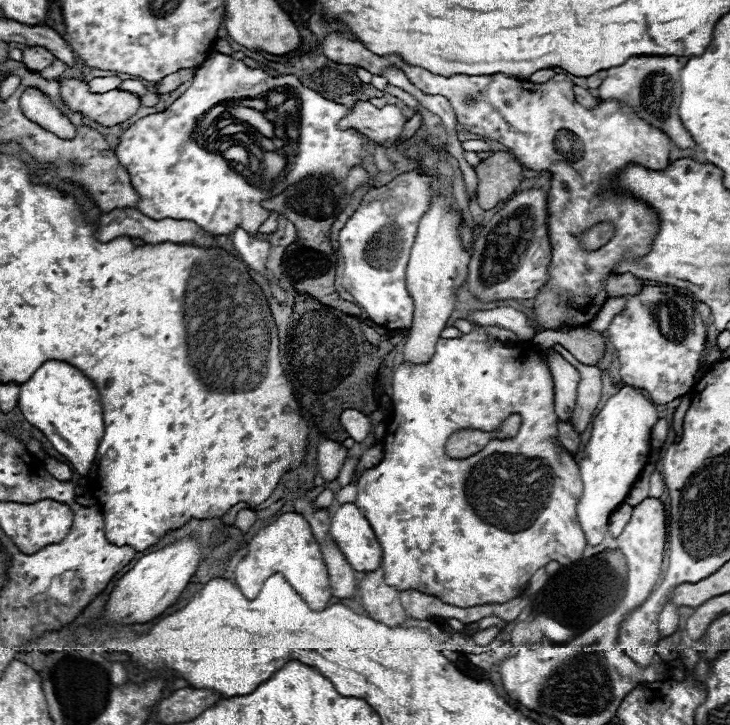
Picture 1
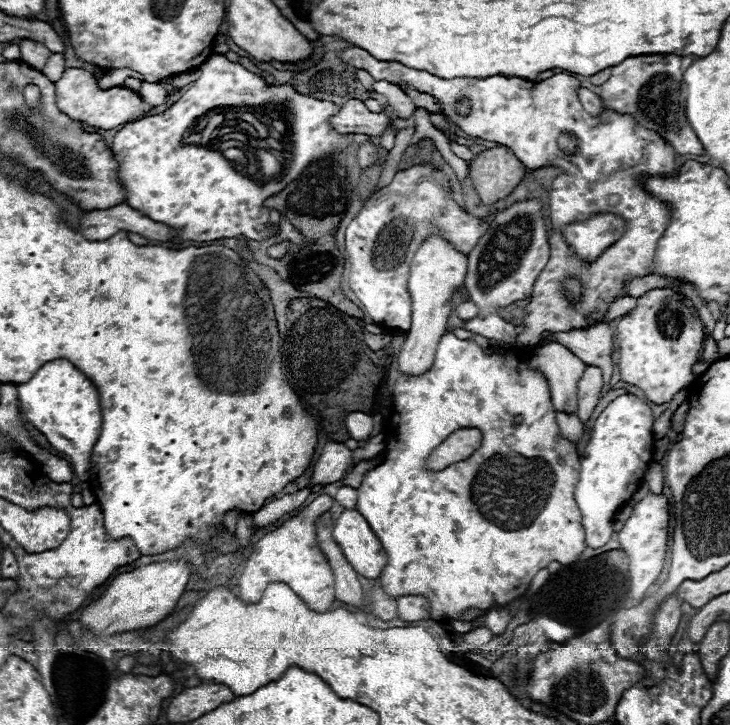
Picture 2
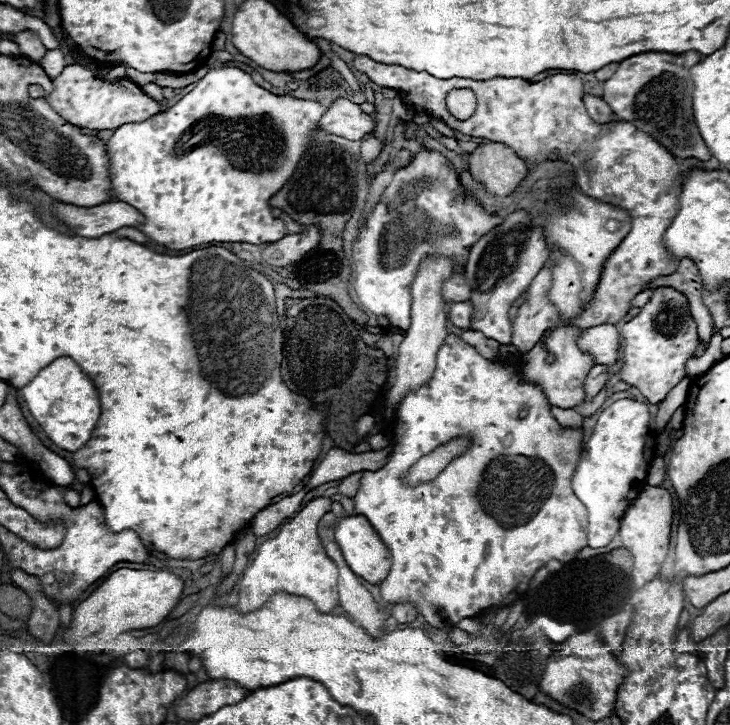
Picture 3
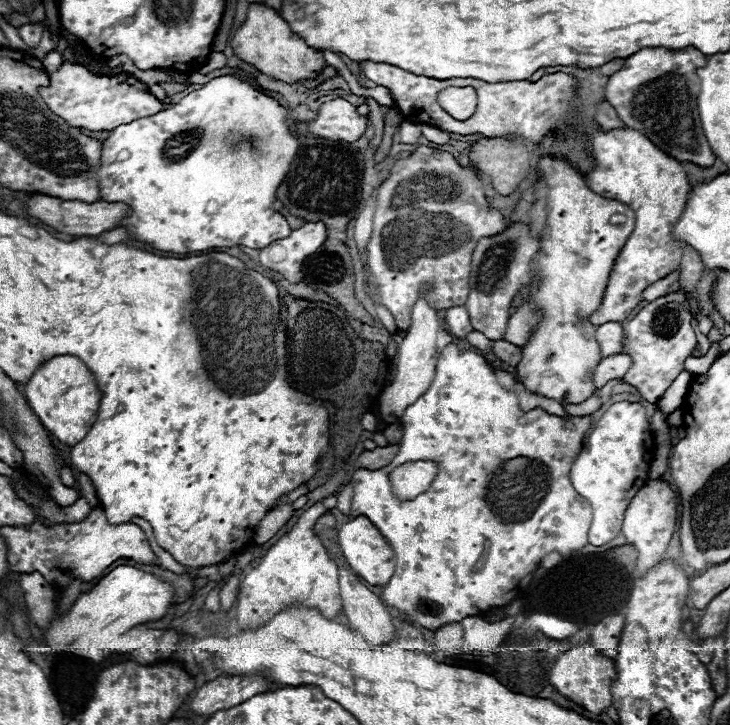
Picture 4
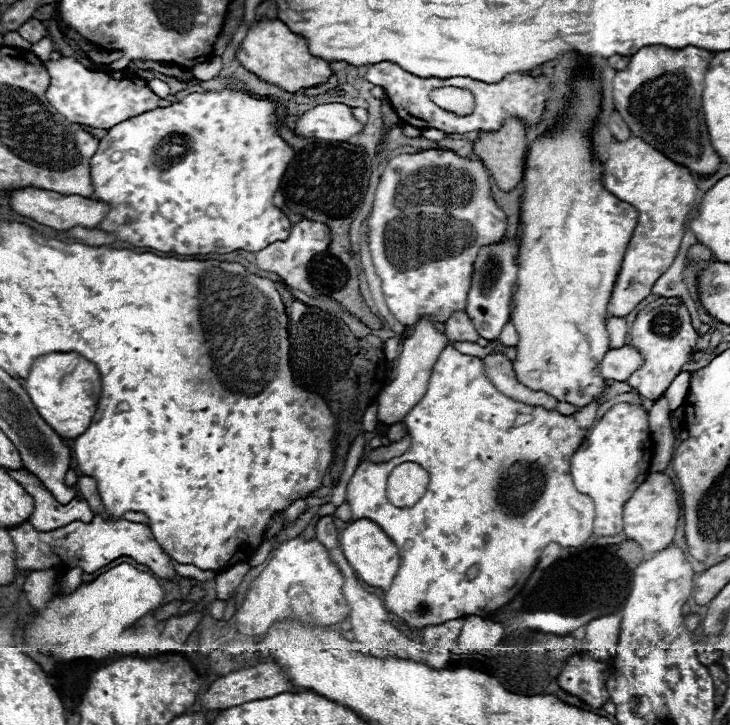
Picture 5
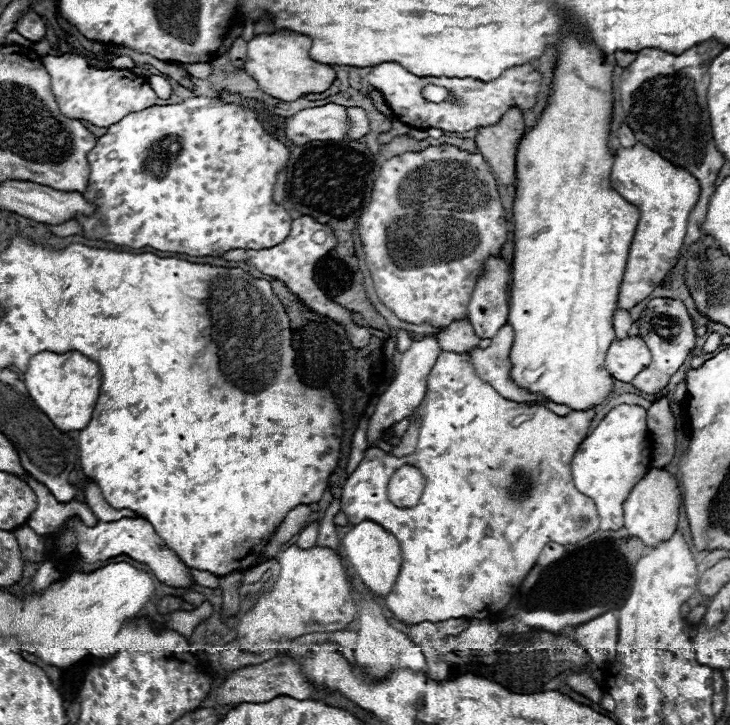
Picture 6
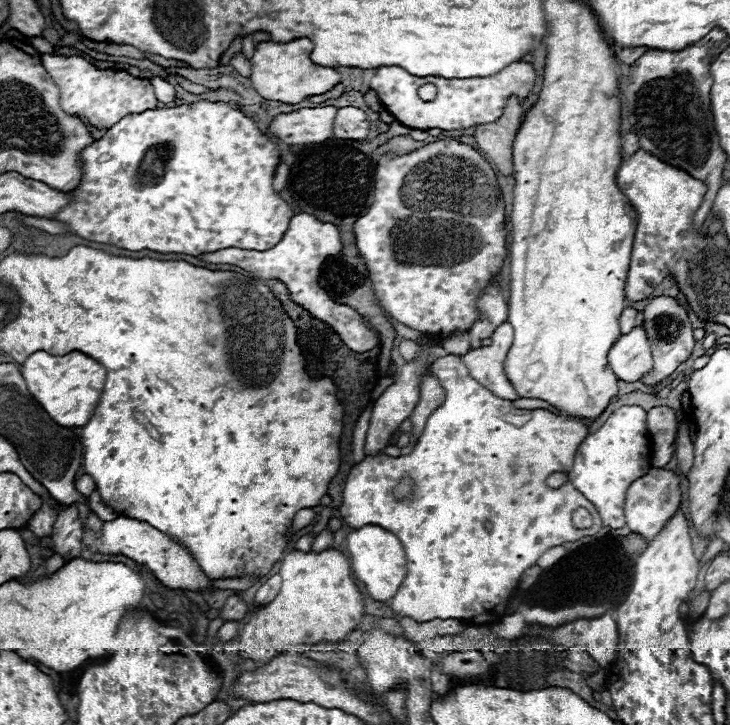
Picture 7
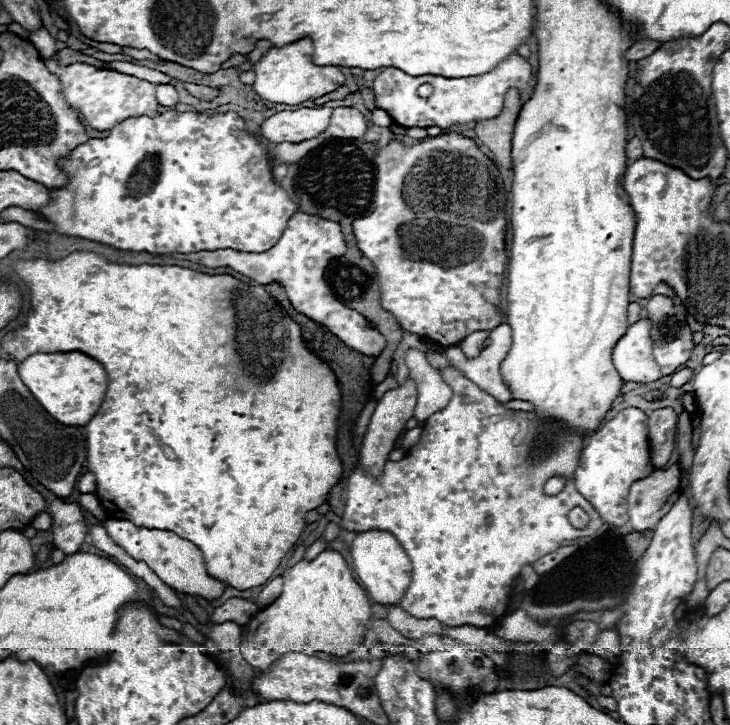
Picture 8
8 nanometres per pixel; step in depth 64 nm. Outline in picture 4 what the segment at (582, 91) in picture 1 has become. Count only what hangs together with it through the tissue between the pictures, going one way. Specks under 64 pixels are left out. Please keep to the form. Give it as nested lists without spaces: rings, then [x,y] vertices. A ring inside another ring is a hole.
[[[600,102],[600,106],[598,106],[594,118],[596,118],[596,122],[598,122],[604,130],[612,130],[612,128],[624,126],[624,122],[618,118],[616,110],[614,110],[608,102]]]

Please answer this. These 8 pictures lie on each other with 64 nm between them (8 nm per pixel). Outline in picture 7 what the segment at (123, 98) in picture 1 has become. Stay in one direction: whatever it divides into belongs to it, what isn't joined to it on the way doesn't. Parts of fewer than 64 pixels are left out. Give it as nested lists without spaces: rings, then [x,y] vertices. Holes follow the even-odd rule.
[[[48,54],[48,56],[42,56],[42,64],[48,70],[48,74],[54,78],[54,82],[60,90],[62,110],[66,110],[66,114],[76,114],[76,116],[88,118],[88,122],[96,128],[110,128],[112,124],[120,122],[126,114],[138,114],[138,112],[144,112],[150,108],[158,108],[158,104],[160,104],[158,98],[154,96],[154,88],[148,80],[134,78],[124,70],[98,70],[96,66],[86,62],[82,56],[68,56],[68,58],[50,60],[50,54]]]

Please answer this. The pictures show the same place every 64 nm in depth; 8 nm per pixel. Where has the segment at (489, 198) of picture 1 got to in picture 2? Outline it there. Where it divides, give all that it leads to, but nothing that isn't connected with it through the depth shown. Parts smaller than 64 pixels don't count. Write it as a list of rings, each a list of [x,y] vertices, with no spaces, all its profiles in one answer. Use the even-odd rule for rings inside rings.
[[[496,146],[470,162],[470,178],[482,204],[494,204],[522,182],[524,164],[506,148]]]

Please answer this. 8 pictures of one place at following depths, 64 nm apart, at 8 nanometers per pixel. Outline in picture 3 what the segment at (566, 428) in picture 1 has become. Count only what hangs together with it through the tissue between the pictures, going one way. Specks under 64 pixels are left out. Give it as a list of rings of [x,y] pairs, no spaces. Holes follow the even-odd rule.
[[[552,406],[552,416],[560,422],[562,428],[572,428],[572,430],[582,426],[582,420],[584,420],[576,410],[562,410],[556,406]]]

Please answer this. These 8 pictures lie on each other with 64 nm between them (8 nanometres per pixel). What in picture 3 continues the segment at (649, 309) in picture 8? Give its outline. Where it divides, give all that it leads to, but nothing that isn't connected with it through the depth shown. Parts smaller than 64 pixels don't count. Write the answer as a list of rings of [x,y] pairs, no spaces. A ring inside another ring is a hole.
[[[656,288],[644,308],[632,320],[622,324],[620,342],[624,346],[620,380],[636,386],[648,402],[658,404],[682,378],[688,376],[686,362],[694,358],[700,346],[700,336],[686,302],[674,300],[670,288]]]

